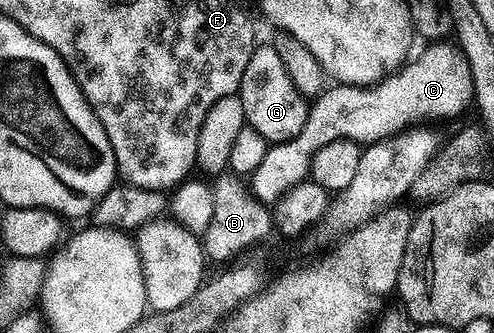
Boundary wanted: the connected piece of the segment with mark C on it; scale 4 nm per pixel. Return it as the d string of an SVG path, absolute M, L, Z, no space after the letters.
M432 43L424 50L414 62L403 64L401 68L382 78L381 81L367 87L365 85L343 85L335 84L326 87L313 100L306 114L306 122L300 131L290 141L285 141L279 145L271 144L267 148L264 159L256 167L256 171L248 178L248 193L253 200L263 203L277 203L282 197L295 189L302 181L310 176L310 160L328 143L337 141L357 141L359 143L373 143L384 141L388 137L393 137L395 133L411 126L420 117L454 117L457 113L462 113L474 100L474 84L470 68L466 62L466 57L462 50L448 43Z

